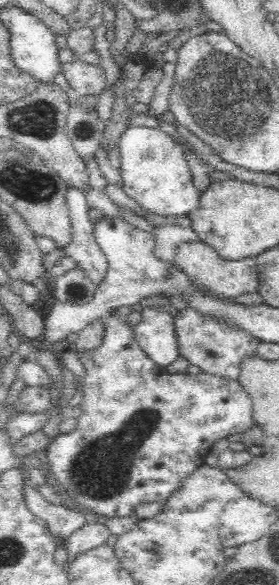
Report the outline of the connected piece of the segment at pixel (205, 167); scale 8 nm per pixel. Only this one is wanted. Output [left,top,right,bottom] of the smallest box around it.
[158,119,216,191]

